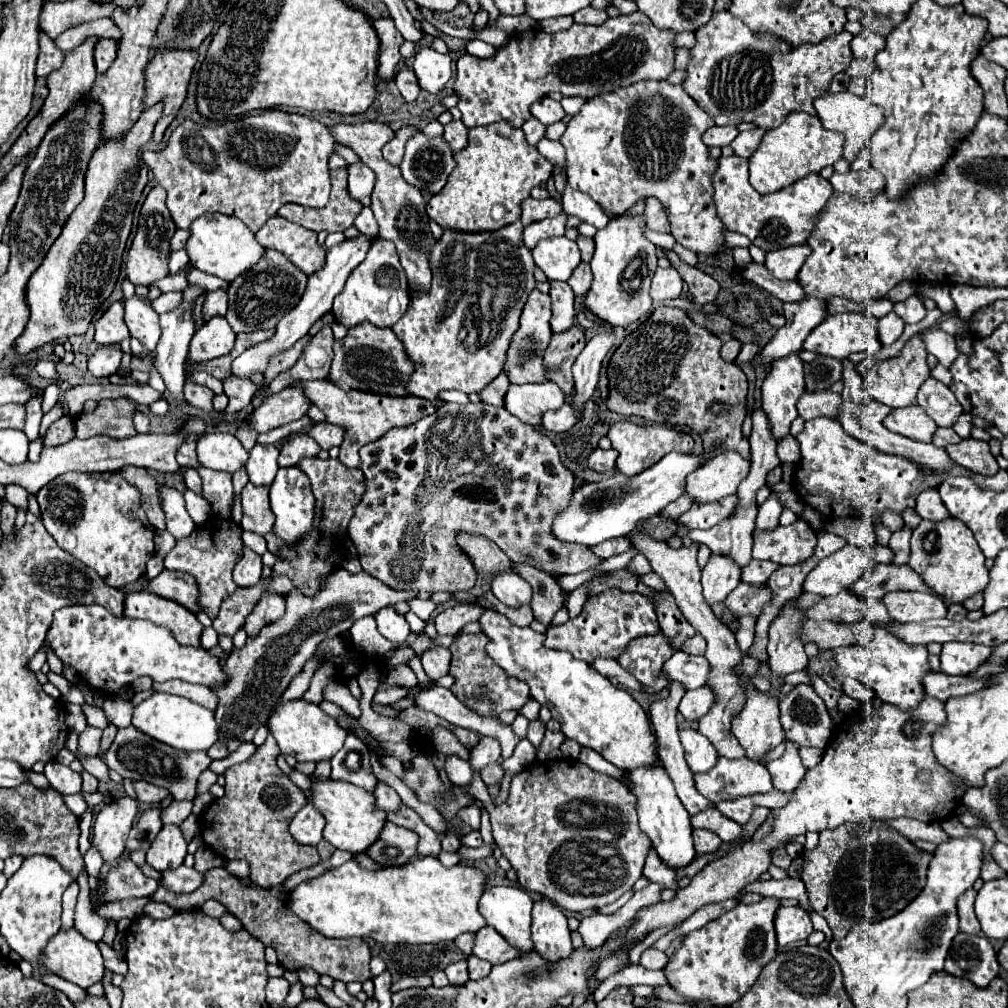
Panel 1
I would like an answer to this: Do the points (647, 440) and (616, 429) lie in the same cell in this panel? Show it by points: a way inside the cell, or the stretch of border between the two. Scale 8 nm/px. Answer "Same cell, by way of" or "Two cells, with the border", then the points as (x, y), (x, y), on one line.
Same cell, by way of (628, 443)

